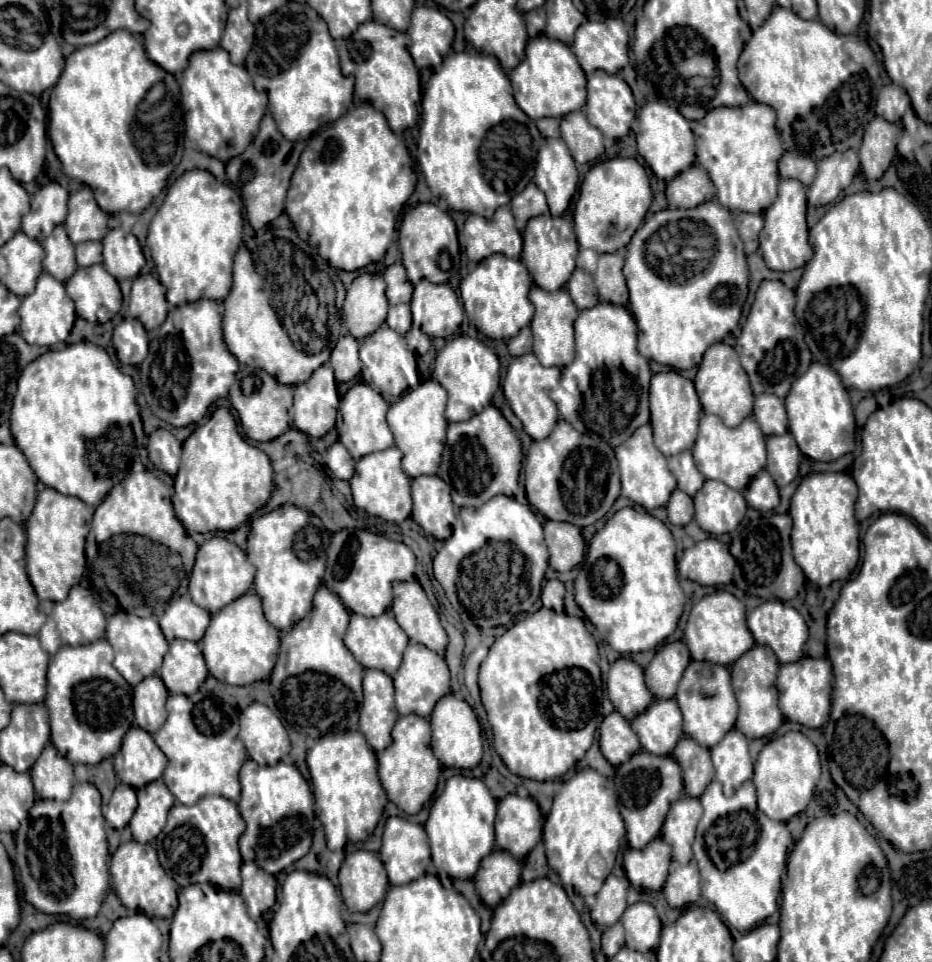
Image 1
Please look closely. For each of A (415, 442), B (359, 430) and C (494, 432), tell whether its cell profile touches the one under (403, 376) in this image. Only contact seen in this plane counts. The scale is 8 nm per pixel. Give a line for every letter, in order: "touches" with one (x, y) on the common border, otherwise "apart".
A: touches (407, 390)
B: touches (375, 389)
C: apart

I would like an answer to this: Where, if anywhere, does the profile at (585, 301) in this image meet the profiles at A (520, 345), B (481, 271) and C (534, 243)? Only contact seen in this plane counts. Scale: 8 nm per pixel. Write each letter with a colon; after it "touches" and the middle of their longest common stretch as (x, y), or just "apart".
A: apart
B: apart
C: touches (569, 278)

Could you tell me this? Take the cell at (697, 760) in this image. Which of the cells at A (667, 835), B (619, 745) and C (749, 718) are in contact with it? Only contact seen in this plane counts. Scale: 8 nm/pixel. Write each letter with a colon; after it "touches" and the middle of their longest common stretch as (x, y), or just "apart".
A: touches (691, 796)
B: apart
C: apart

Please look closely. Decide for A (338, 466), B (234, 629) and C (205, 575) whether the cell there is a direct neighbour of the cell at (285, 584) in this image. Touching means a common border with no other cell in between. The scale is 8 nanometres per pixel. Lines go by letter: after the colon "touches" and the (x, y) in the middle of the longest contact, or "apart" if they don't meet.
A: apart
B: touches (264, 613)
C: touches (254, 568)

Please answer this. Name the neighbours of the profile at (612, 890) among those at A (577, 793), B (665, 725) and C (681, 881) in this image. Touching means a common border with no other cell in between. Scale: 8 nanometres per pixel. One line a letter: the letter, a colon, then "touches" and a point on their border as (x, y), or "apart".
A: touches (604, 881)
B: apart
C: apart

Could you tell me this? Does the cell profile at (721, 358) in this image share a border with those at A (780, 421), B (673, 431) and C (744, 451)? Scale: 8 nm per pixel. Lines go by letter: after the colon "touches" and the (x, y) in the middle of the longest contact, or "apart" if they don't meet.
A: touches (753, 405)
B: touches (698, 396)
C: touches (723, 422)

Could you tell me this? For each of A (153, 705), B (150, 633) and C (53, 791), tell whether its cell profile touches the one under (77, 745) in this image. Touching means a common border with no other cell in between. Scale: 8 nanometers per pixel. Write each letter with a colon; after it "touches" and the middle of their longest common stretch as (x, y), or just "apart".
A: touches (132, 705)
B: touches (114, 666)
C: touches (62, 755)

